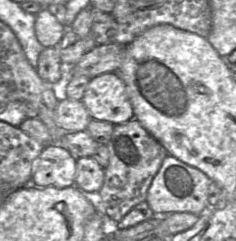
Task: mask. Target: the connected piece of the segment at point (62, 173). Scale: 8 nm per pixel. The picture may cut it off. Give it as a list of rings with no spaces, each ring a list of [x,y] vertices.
[[[59,143],[45,146],[33,161],[33,174],[30,183],[36,187],[66,188],[75,185],[75,159]]]

